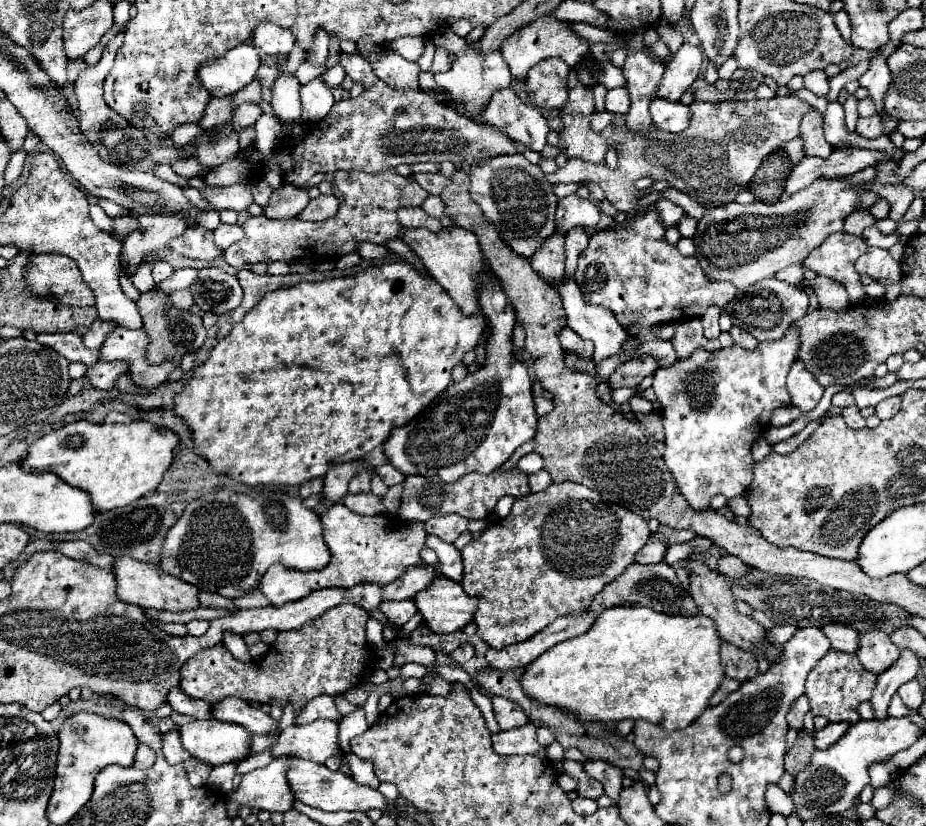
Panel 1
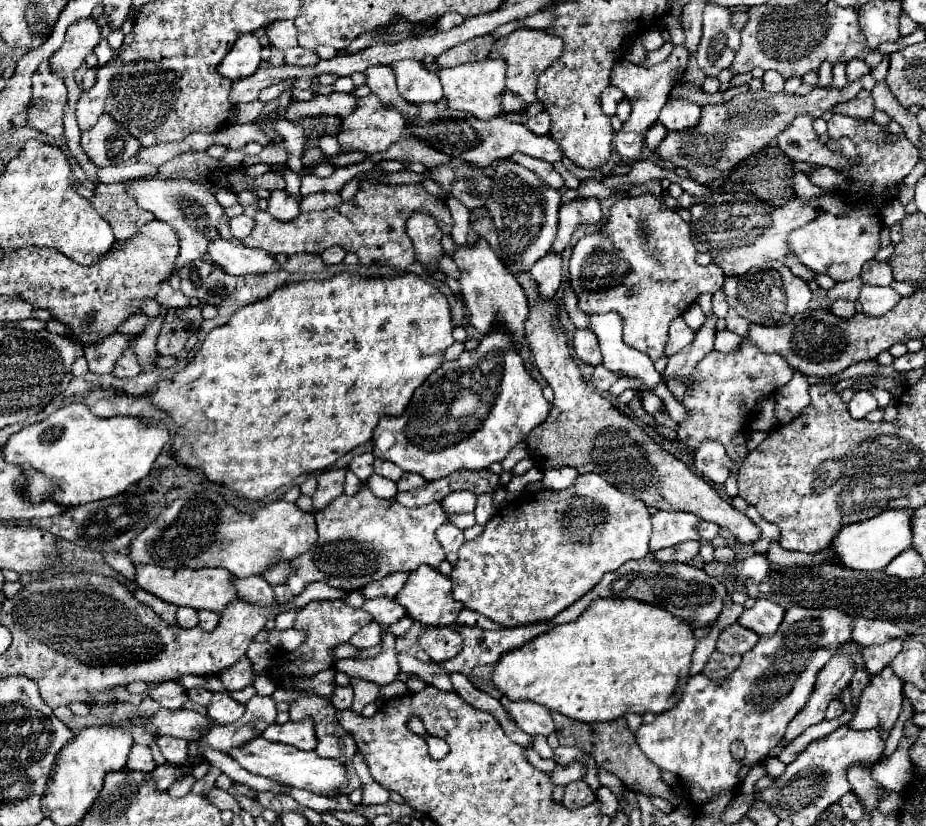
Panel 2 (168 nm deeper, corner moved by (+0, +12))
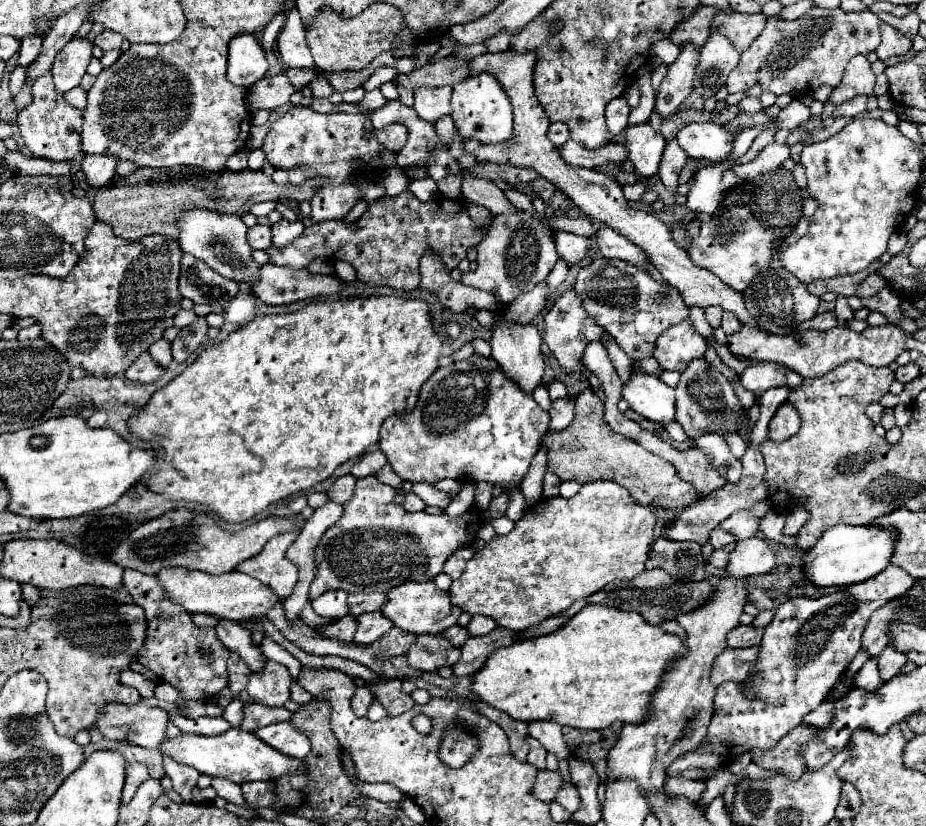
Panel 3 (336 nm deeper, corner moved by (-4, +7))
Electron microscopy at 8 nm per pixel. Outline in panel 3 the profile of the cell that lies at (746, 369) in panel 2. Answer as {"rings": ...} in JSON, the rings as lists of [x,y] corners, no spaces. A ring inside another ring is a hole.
{"rings":[[[754,363],[740,375],[740,383],[756,397],[760,397],[772,387],[786,385],[786,373],[778,363]]]}

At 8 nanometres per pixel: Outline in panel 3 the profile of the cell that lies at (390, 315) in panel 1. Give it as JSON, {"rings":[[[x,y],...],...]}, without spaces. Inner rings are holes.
{"rings":[[[352,297],[352,299],[326,299],[318,303],[308,303],[296,313],[288,315],[266,315],[256,317],[246,327],[230,333],[226,341],[216,343],[200,353],[200,357],[188,365],[178,377],[174,377],[168,385],[156,391],[150,401],[128,419],[128,429],[144,439],[144,441],[158,441],[164,449],[162,461],[158,469],[148,479],[148,489],[158,495],[168,495],[172,501],[194,501],[206,505],[210,511],[218,513],[226,523],[240,523],[248,521],[268,505],[278,503],[294,493],[308,491],[310,487],[326,481],[336,467],[342,463],[360,457],[370,445],[378,443],[378,431],[382,423],[400,411],[414,409],[418,401],[418,393],[422,383],[436,371],[436,363],[440,357],[442,337],[438,335],[436,327],[430,321],[430,313],[426,301],[422,299],[400,299],[400,297]]]}

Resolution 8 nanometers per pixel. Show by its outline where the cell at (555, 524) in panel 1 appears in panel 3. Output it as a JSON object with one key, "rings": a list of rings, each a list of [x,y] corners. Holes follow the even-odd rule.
{"rings":[[[612,481],[582,485],[570,499],[540,499],[536,505],[528,507],[526,517],[516,521],[508,535],[494,537],[470,559],[466,573],[450,585],[452,605],[470,615],[492,617],[506,629],[528,629],[530,625],[538,625],[546,617],[568,609],[574,601],[598,593],[614,579],[630,579],[642,573],[648,559],[648,545],[652,541],[654,525],[656,519],[652,509],[636,503],[630,493],[622,489],[622,485],[614,485]]]}

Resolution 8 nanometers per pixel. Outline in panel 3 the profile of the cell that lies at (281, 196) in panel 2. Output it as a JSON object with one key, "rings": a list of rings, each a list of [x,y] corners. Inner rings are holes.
{"rings":[[[282,219],[282,221],[278,221],[276,225],[272,225],[272,245],[274,247],[286,247],[286,245],[290,245],[294,239],[298,239],[300,235],[302,235],[302,231],[304,231],[304,225],[302,225],[302,221],[286,221],[286,219]]]}

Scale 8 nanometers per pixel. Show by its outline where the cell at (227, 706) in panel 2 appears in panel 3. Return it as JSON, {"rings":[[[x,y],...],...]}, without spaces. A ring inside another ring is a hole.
{"rings":[[[250,703],[244,707],[244,721],[242,721],[240,729],[254,733],[260,727],[288,721],[288,717],[290,717],[290,711],[284,707],[268,707],[268,705]]]}

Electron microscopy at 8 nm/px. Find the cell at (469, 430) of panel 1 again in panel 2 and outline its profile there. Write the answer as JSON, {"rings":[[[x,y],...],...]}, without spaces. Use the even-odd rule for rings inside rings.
{"rings":[[[494,324],[480,340],[478,348],[464,352],[454,362],[444,362],[426,382],[414,392],[408,408],[402,416],[386,416],[374,430],[374,456],[398,464],[404,472],[416,472],[426,480],[438,480],[456,470],[488,468],[492,462],[502,462],[506,454],[526,438],[526,434],[542,424],[550,412],[550,404],[542,394],[542,386],[530,376],[524,360],[514,346],[512,334],[502,326]]]}

